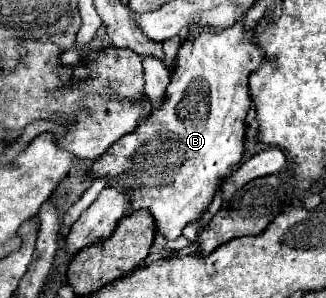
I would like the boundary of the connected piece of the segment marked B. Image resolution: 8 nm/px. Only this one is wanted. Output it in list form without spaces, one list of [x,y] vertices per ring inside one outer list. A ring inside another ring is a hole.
[[[241,16],[233,26],[217,30],[213,26],[193,24],[189,38],[181,44],[177,54],[177,68],[167,86],[167,104],[143,120],[137,132],[117,140],[93,166],[91,174],[95,178],[107,174],[109,184],[123,188],[131,196],[133,210],[147,208],[157,224],[157,230],[175,240],[181,236],[181,230],[199,220],[209,208],[213,196],[219,190],[219,184],[239,168],[243,158],[243,134],[245,134],[245,116],[251,104],[247,78],[263,62],[263,50],[253,42],[253,32],[245,28],[245,16]]]

